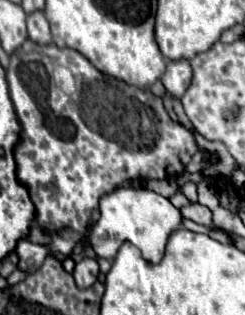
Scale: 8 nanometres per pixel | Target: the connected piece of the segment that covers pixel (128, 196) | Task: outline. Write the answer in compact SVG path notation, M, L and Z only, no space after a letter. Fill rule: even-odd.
M131 186L115 188L113 192L101 196L99 212L101 216L93 226L89 244L99 258L107 258L107 260L115 258L123 242L131 242L141 250L147 262L157 264L163 258L167 238L171 236L171 232L181 228L181 212L169 202L169 198L155 194L153 190L147 188L131 188Z

